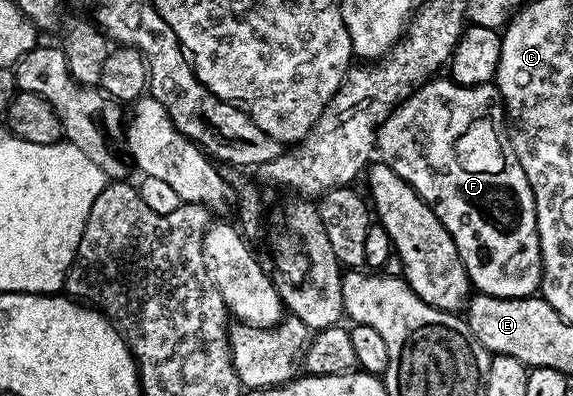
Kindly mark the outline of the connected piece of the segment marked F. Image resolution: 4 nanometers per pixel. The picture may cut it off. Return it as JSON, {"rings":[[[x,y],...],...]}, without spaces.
{"rings":[[[449,76],[430,78],[382,125],[376,150],[381,161],[404,179],[448,228],[475,291],[497,298],[528,298],[541,287],[542,253],[534,193],[524,168],[520,168],[512,122],[497,85],[461,86]]]}

